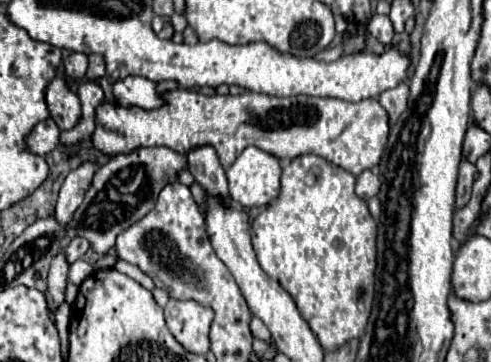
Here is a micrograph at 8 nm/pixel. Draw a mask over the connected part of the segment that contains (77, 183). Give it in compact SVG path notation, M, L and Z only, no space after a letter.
M85 161L81 163L77 169L73 169L65 183L61 185L61 191L59 191L59 201L57 201L57 211L55 211L55 217L61 225L65 225L75 209L83 203L83 195L87 193L87 189L91 187L91 179L93 175L97 173L99 165L93 163L93 161Z

